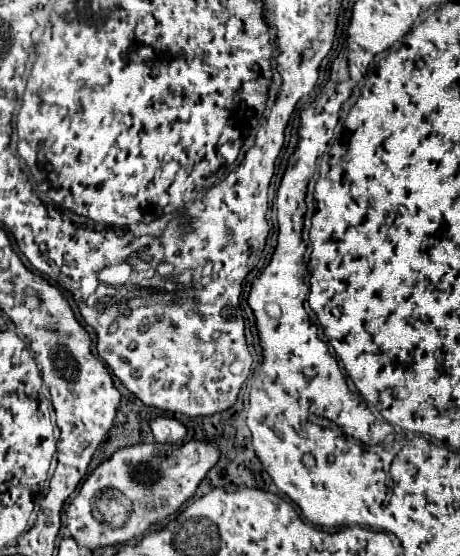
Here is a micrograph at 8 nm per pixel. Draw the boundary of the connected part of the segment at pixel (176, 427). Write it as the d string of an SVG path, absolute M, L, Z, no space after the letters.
M158 416L150 420L150 430L152 430L154 440L164 442L164 444L182 444L186 438L184 424L166 416Z

